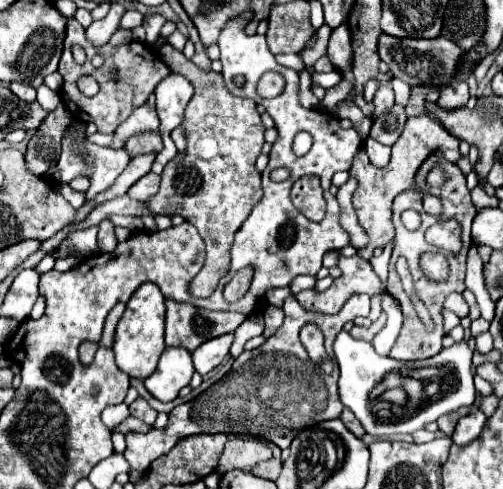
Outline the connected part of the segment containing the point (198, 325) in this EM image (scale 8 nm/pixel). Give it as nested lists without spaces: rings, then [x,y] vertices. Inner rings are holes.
[[[166,299],[166,345],[194,351],[208,339],[234,333],[244,319],[242,313],[198,309],[190,303]]]

